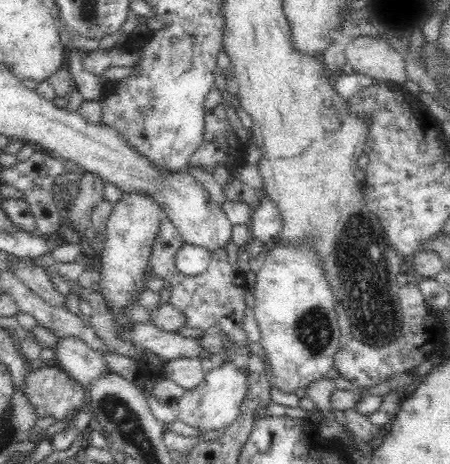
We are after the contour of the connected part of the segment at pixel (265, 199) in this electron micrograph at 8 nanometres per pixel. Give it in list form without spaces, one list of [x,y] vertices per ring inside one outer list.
[[[264,193],[248,222],[250,236],[265,245],[270,240],[277,240],[282,227],[283,218],[276,203]]]

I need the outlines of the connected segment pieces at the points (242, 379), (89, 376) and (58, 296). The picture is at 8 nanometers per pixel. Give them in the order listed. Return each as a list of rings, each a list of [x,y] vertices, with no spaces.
[[[226,360],[222,362],[220,367],[215,367],[210,372],[207,372],[204,379],[200,381],[194,388],[185,390],[178,405],[175,406],[177,418],[188,424],[188,426],[200,429],[200,432],[205,433],[207,430],[221,430],[232,424],[236,420],[240,412],[240,407],[248,390],[248,374],[244,368],[238,368],[234,362]]]
[[[78,338],[59,340],[56,352],[56,366],[86,390],[94,380],[111,373],[103,356]]]
[[[14,254],[9,255],[10,259],[5,262],[5,270],[16,275],[16,278],[29,286],[38,297],[48,304],[63,307],[65,296],[57,291],[56,284],[54,284],[57,282],[48,271],[43,270],[42,266],[35,264],[32,259],[20,258]]]

